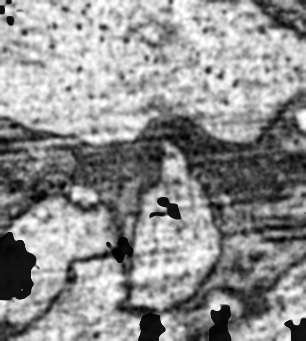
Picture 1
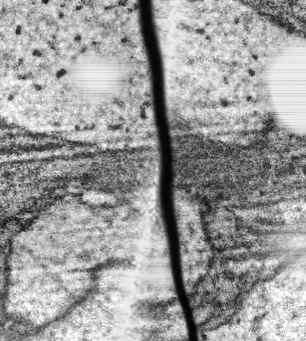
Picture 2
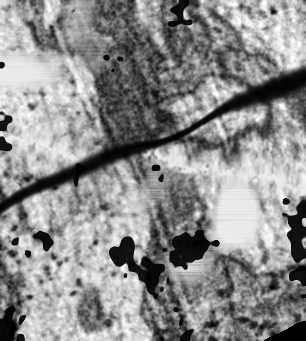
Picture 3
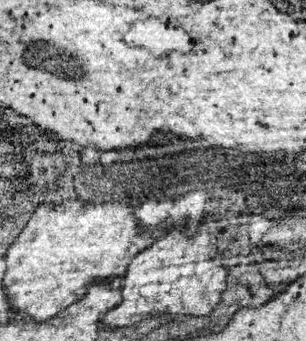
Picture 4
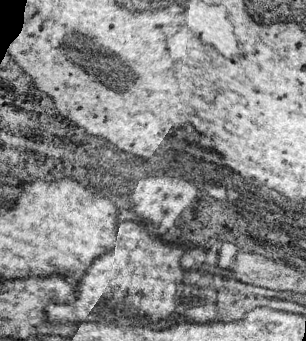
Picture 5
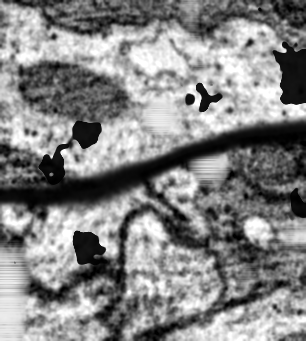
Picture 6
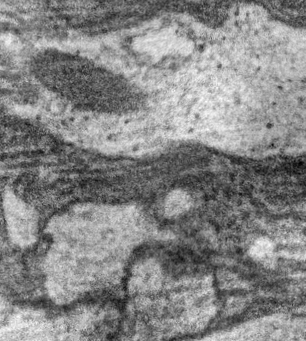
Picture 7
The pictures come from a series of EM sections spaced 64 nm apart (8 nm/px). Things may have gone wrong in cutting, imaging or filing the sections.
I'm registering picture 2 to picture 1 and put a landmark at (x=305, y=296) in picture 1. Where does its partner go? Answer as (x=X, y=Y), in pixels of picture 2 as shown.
(x=288, y=294)

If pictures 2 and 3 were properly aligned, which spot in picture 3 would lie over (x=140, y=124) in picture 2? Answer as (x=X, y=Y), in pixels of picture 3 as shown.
(x=114, y=183)

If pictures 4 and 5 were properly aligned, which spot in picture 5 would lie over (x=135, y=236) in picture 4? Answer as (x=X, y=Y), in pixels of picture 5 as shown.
(x=105, y=235)

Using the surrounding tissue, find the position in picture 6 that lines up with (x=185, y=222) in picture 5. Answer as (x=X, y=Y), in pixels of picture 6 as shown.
(x=203, y=209)

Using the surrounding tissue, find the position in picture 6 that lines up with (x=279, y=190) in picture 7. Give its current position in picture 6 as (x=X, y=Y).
(x=274, y=168)

